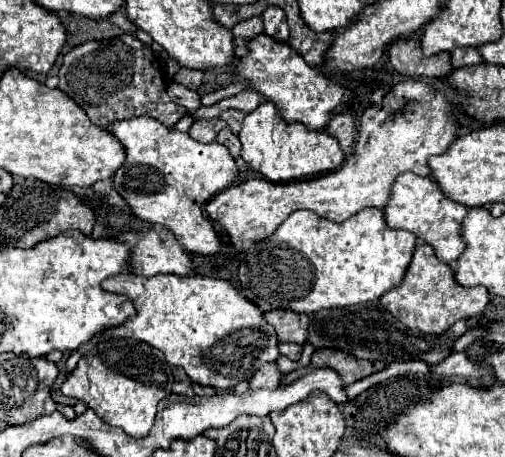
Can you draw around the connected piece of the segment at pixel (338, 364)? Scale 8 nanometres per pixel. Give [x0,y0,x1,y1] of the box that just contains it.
[301,349,373,385]

